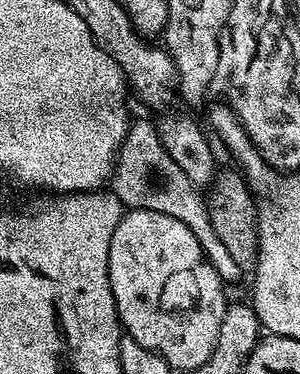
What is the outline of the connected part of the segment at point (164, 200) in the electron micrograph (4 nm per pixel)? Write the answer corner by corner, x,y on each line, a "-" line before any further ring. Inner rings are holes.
137,117
130,123
128,134
126,134
121,148
117,152
114,161
113,173
109,179
110,191
116,194
127,208
142,207
145,203
145,192
149,182
149,176
153,173
161,174
163,190
157,194
155,206
161,213
169,214
171,217
179,219
193,234
199,242
207,261
219,274
224,283
237,281
243,268
234,261
224,243
215,234
215,229
211,226
209,209
206,197
203,198
193,183
187,178
187,174
176,165
175,160
166,153
161,140
158,137
156,125
150,120

